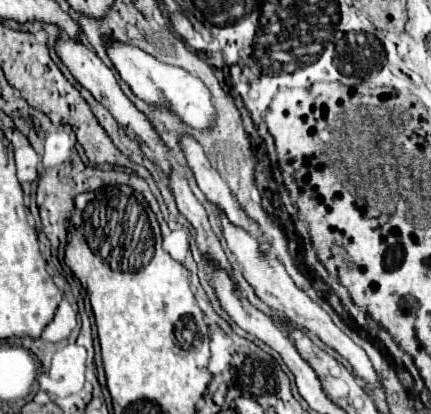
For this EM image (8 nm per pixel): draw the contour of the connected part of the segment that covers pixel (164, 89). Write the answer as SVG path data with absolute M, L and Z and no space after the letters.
M114 36L104 38L104 46L106 46L108 58L112 60L114 68L120 72L122 80L134 90L136 96L140 96L142 100L146 100L150 104L164 106L164 108L176 112L180 116L180 120L192 128L208 128L214 122L214 106L210 100L210 92L200 78L188 74L186 70L182 70L178 66L160 62L154 56L142 52L140 48L134 48L130 44L118 44L118 40L114 40Z

